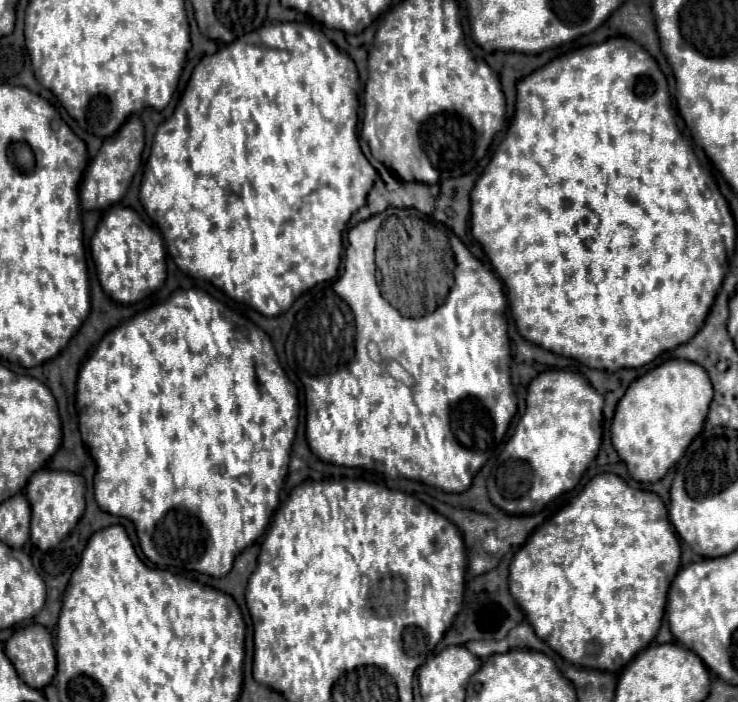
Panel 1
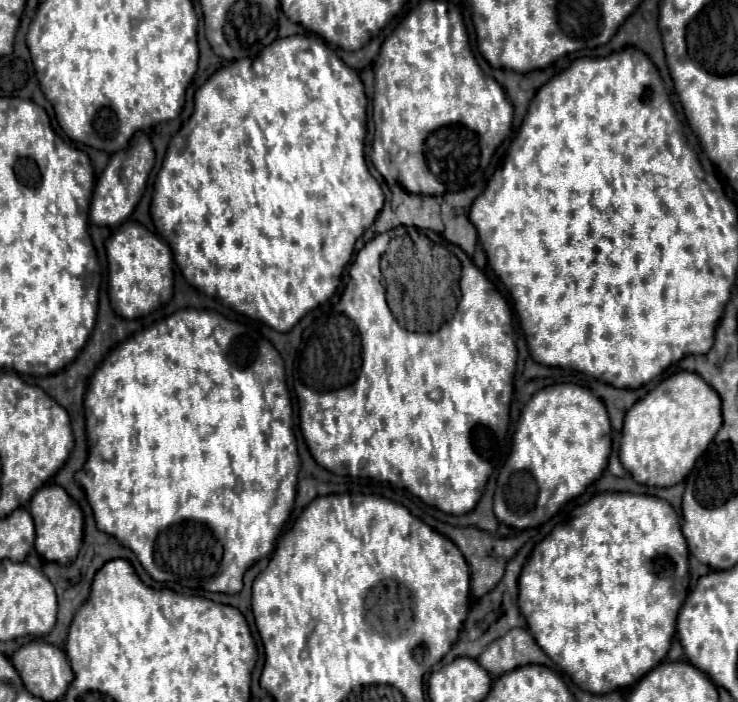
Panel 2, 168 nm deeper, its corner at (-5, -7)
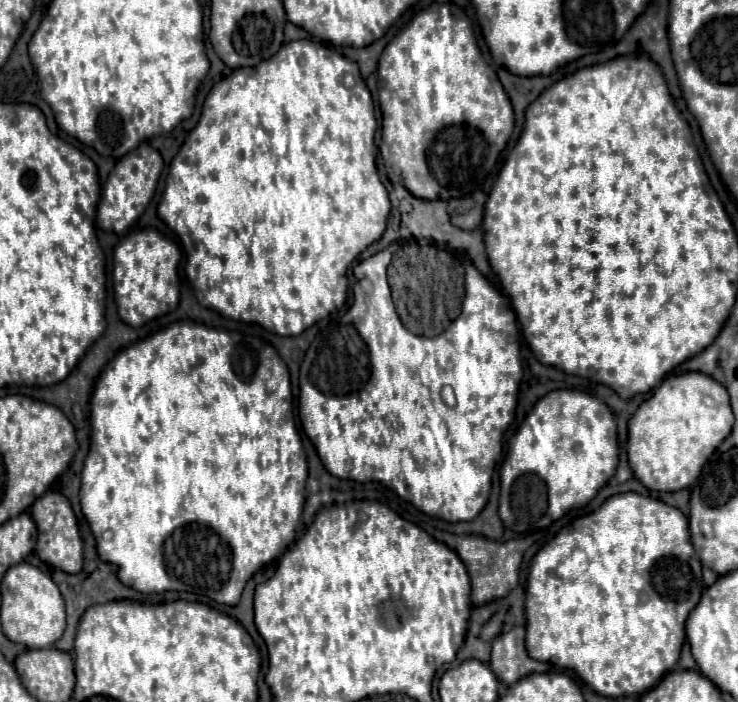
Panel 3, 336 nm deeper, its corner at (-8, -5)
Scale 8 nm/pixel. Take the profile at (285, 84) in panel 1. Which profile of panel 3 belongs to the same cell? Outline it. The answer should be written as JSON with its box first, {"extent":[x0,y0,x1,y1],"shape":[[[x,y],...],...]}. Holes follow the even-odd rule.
{"extent":[157,40,391,336],"shape":[[[315,40],[287,42],[273,58],[251,68],[237,68],[229,76],[219,80],[205,98],[197,126],[191,130],[185,144],[171,162],[171,170],[165,182],[165,192],[157,206],[159,218],[163,222],[169,222],[169,226],[173,226],[173,190],[181,190],[181,198],[185,198],[185,206],[181,206],[181,222],[185,222],[185,230],[189,230],[189,242],[185,242],[185,250],[183,250],[189,264],[185,266],[185,272],[195,288],[195,296],[199,304],[217,310],[219,314],[233,320],[261,324],[263,328],[279,336],[297,336],[313,322],[329,316],[335,308],[339,308],[347,298],[345,274],[349,264],[369,244],[381,238],[391,208],[387,198],[387,188],[381,184],[375,168],[375,128],[377,128],[377,120],[375,120],[373,100],[359,74],[357,64],[352,63],[335,48]]]}

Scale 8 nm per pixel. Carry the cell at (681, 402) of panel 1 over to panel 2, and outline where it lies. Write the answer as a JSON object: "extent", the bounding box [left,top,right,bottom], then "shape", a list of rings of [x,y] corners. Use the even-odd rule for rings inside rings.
{"extent":[620,372,722,488],"shape":[[[678,372],[660,382],[628,410],[620,440],[622,466],[638,484],[658,488],[674,486],[688,476],[720,428],[722,402],[718,392],[702,376]]]}

